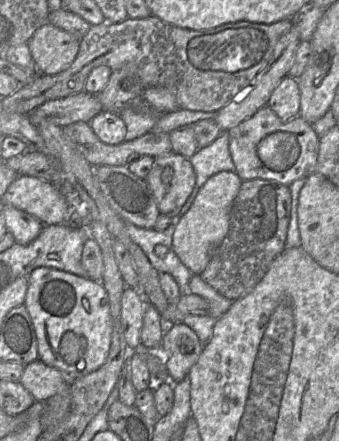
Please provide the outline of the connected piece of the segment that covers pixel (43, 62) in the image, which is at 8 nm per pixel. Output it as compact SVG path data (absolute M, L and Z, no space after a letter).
M46 22L27 42L37 71L54 75L65 70L76 58L80 39Z

